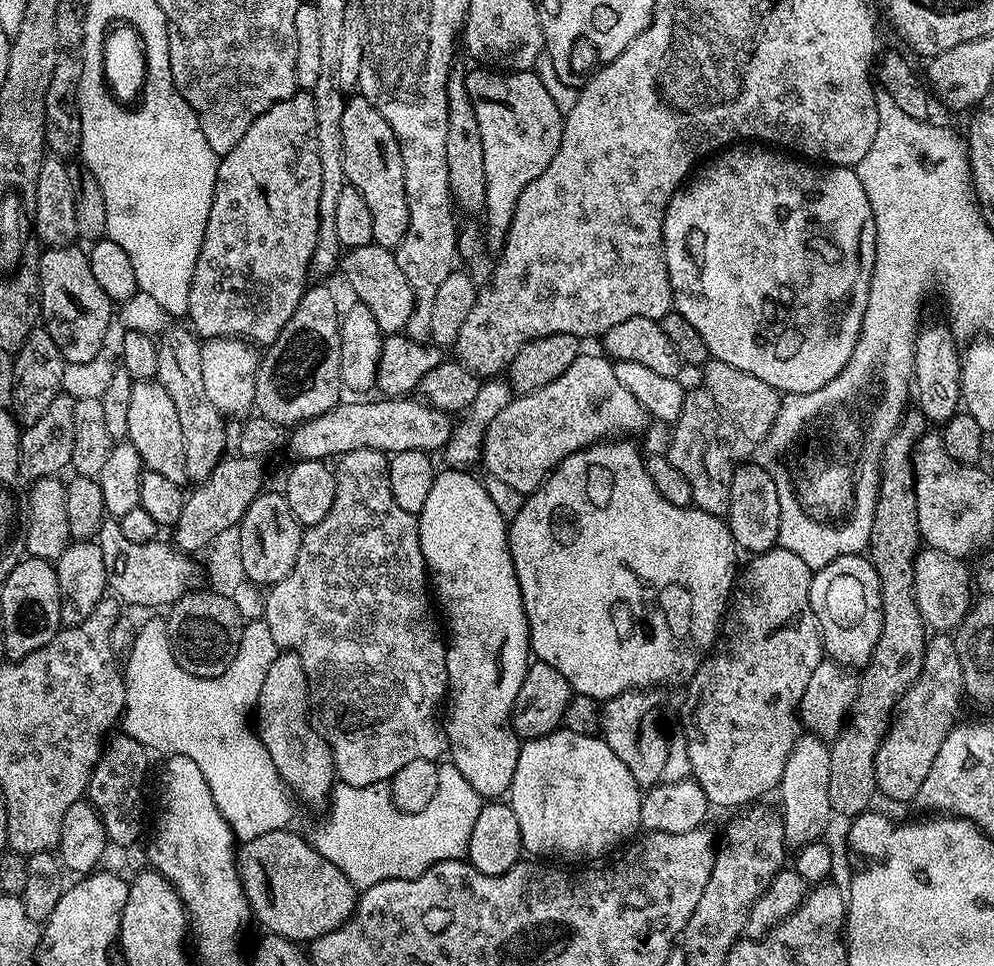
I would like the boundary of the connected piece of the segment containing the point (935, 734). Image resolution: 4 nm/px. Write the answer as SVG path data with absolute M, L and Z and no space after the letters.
M936 634L924 645L924 661L922 670L915 682L905 690L900 703L894 709L894 715L889 723L888 732L876 755L876 791L888 800L915 801L922 782L926 782L926 774L930 774L930 766L934 766L934 758L938 754L938 746L946 738L950 729L958 723L956 715L960 712L960 700L964 696L962 682L962 666L958 662L956 641L951 635Z

